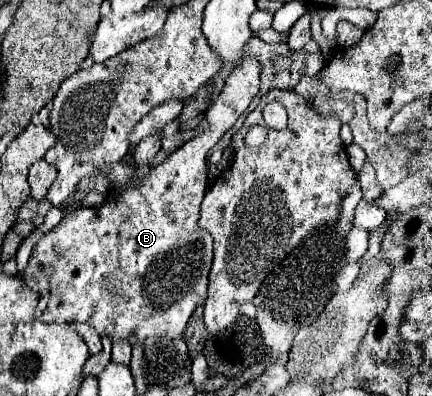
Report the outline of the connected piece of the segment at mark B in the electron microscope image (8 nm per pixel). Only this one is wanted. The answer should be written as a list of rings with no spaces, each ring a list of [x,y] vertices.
[[[246,55],[244,61],[228,75],[224,89],[206,111],[204,117],[208,127],[204,127],[198,137],[184,143],[164,163],[156,165],[144,179],[140,179],[140,187],[110,193],[102,207],[70,211],[64,215],[60,225],[56,225],[56,229],[48,231],[34,245],[22,279],[28,287],[40,293],[40,303],[36,309],[36,317],[40,321],[80,321],[112,339],[130,339],[130,335],[136,335],[144,347],[156,347],[156,343],[172,341],[184,333],[192,311],[208,297],[206,285],[212,265],[212,237],[198,225],[198,211],[208,185],[206,153],[236,123],[260,91],[260,71],[260,61]]]

